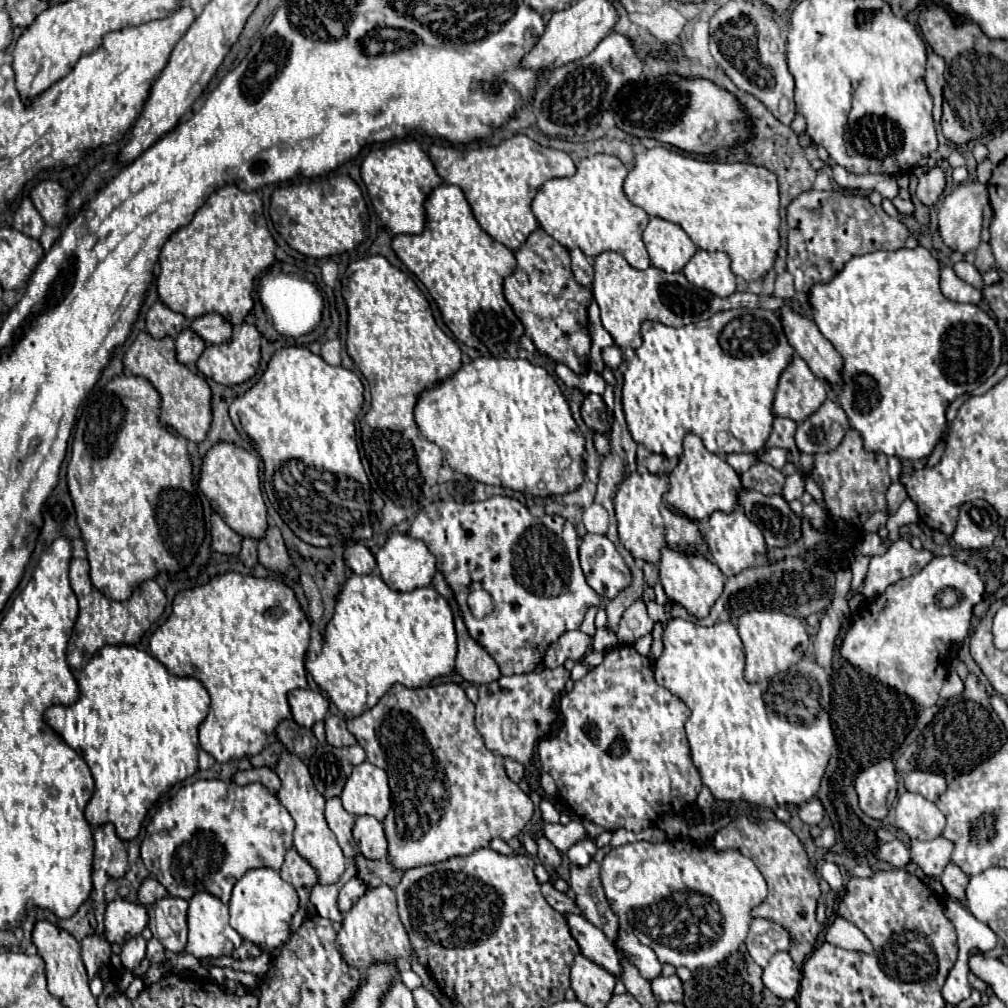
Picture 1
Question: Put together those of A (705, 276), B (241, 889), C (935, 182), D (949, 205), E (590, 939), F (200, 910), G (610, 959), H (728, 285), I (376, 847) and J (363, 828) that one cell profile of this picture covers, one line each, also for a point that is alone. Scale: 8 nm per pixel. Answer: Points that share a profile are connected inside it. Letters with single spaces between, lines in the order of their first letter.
A H
B
C
D
E G
F
I J

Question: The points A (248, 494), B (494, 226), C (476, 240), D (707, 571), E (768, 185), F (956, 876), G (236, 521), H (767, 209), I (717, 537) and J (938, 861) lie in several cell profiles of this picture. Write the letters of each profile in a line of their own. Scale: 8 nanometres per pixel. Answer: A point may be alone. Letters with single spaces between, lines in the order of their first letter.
A G
B
C
D
E H
F
I
J

